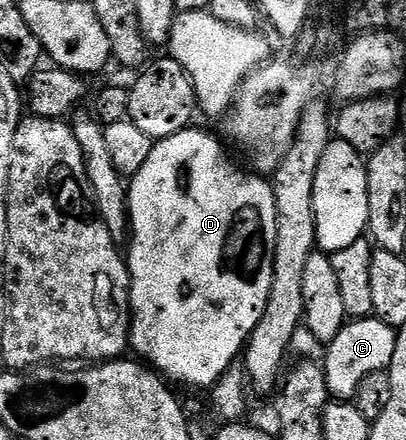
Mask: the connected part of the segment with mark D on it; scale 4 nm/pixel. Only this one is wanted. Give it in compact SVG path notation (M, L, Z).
M199 126L187 127L185 131L174 133L170 137L153 142L150 158L136 175L131 176L128 189L128 222L130 238L126 244L126 262L128 274L132 277L132 288L128 296L132 298L132 334L130 347L137 351L145 364L151 365L165 380L173 384L185 383L188 387L205 387L211 389L226 373L232 363L241 358L248 338L262 321L262 313L266 309L266 301L270 297L270 285L274 277L272 258L276 244L276 202L272 192L272 184L263 174L243 171L232 164L224 147L208 131L199 131Z

